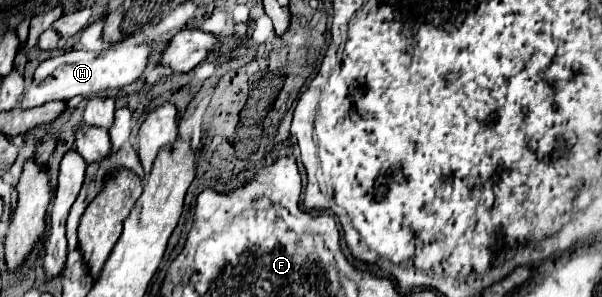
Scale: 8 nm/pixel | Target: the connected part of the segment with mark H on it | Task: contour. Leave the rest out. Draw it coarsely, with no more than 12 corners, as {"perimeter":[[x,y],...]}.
{"perimeter":[[148,44],[44,60],[20,108],[136,82]]}

